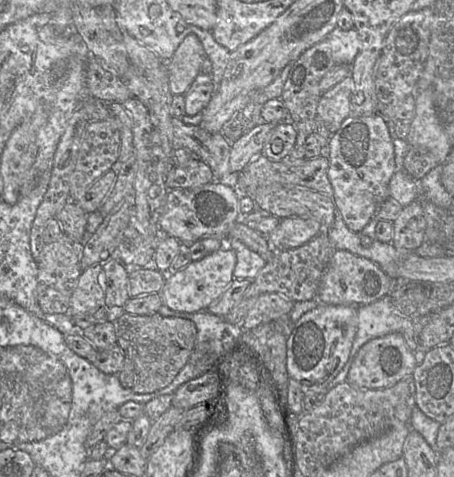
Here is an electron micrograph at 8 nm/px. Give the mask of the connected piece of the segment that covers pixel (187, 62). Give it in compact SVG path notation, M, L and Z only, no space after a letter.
M189 34L166 61L169 88L172 94L184 95L201 73L206 53L197 36Z

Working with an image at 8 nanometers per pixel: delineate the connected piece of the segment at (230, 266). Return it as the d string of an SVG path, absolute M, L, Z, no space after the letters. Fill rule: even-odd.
M230 247L220 249L198 261L192 261L185 269L168 277L160 292L163 302L179 312L194 313L207 310L228 288L234 279L236 253Z

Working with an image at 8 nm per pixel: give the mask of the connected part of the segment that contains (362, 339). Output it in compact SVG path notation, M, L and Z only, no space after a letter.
M387 295L371 304L358 306L358 324L355 338L352 344L349 360L354 360L360 348L368 341L374 338L380 338L392 333L402 334L407 329L416 328L418 334L428 323L429 316L417 320L400 312L391 302L390 296Z

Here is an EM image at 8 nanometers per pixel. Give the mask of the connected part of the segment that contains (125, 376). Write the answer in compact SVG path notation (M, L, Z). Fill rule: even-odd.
M124 312L115 321L117 345L124 352L124 363L117 374L122 386L137 394L147 394L169 385L188 362L197 342L195 324L185 318L162 316L159 312L150 315L134 315Z

